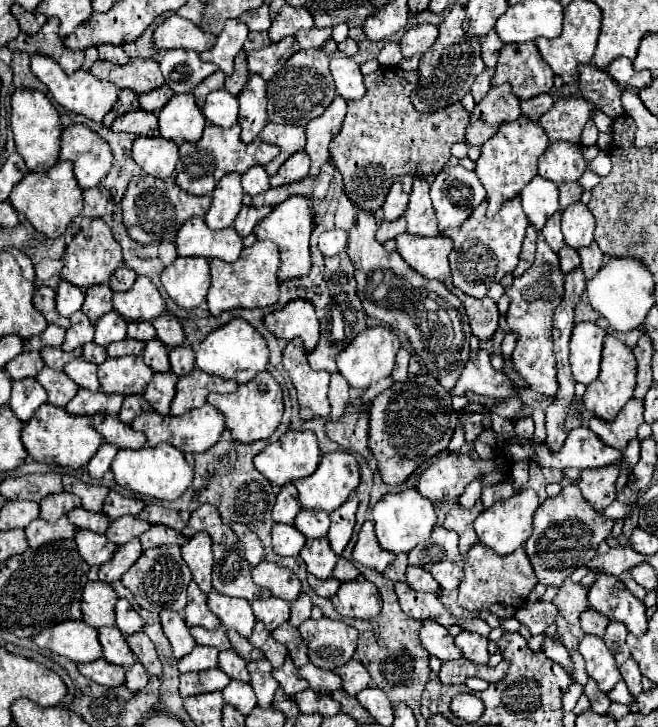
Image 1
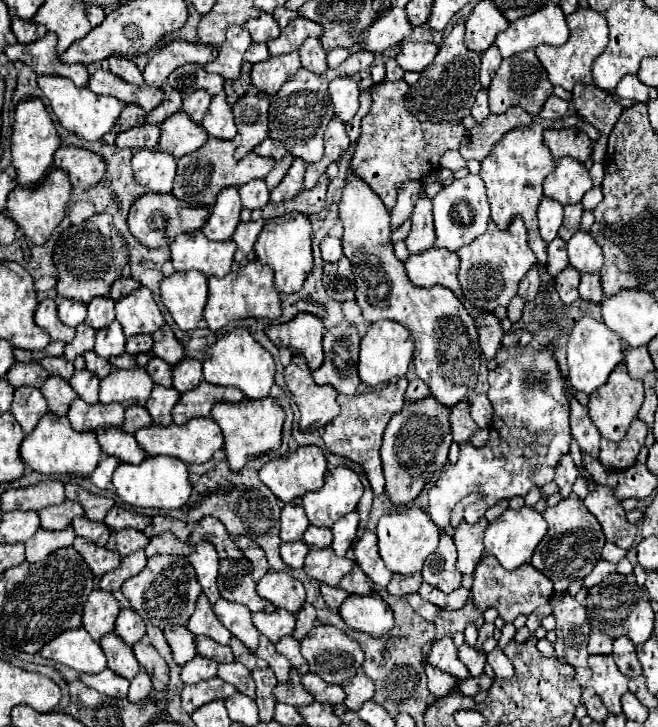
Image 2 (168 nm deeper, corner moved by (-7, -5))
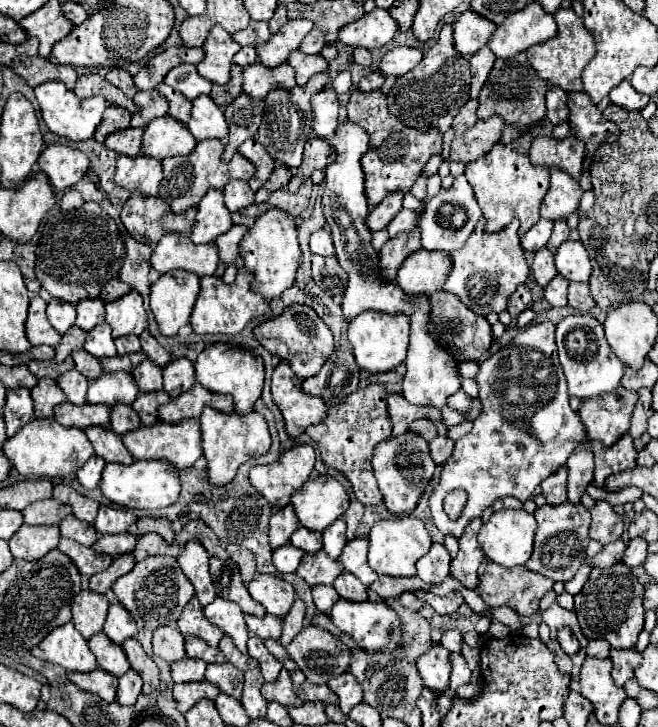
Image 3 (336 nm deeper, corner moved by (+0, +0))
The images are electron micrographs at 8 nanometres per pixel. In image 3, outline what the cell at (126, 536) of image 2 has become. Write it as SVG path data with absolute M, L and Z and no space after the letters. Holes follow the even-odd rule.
M127 532L125 534L117 534L117 536L105 534L105 536L97 538L97 542L93 544L93 550L101 552L101 554L109 554L111 558L115 558L115 556L133 552L135 544L137 544L137 538L131 536L131 534L127 534Z

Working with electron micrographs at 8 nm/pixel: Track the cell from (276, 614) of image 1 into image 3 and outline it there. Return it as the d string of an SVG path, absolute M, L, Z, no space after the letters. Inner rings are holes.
M265 614L261 618L257 618L257 616L245 616L245 622L247 622L249 632L255 634L255 636L259 636L259 638L263 638L263 640L267 640L267 638L279 640L279 636L281 636L281 624L283 624L283 620L277 618L277 616L273 616L273 614Z

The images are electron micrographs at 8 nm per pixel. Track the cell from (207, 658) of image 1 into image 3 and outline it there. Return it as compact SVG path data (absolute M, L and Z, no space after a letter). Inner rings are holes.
M183 658L171 664L173 682L201 682L205 678L207 664L193 658Z

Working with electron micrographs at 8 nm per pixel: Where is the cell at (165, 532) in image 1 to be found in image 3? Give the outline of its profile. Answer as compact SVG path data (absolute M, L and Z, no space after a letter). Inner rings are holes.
M145 534L139 538L135 550L133 550L133 556L135 560L143 560L147 556L179 556L181 554L181 546L175 546L175 544L167 544L161 536L157 534Z

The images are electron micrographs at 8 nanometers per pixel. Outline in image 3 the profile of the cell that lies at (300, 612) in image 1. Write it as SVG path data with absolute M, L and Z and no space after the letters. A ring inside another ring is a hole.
M295 598L289 614L283 618L283 634L279 638L283 646L287 646L301 632L303 618L305 618L305 604L301 602L301 598Z

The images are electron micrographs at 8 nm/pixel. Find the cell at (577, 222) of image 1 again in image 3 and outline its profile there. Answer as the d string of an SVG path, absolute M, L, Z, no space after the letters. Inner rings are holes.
M563 242L555 254L555 266L559 276L567 278L569 282L587 282L591 276L591 262L581 242Z

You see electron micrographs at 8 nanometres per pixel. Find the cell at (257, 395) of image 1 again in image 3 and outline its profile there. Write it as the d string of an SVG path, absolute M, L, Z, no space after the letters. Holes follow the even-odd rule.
M205 408L199 422L201 422L201 438L203 438L203 456L207 460L207 476L209 476L211 486L217 486L217 488L227 486L235 478L237 468L243 462L247 462L249 458L259 458L267 454L271 446L267 422L257 412L239 416L235 412L223 414L219 410Z

